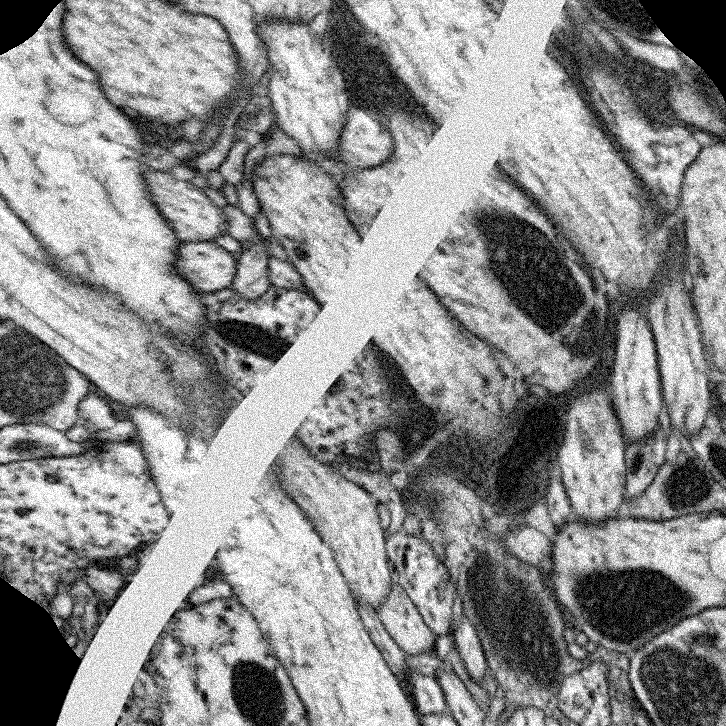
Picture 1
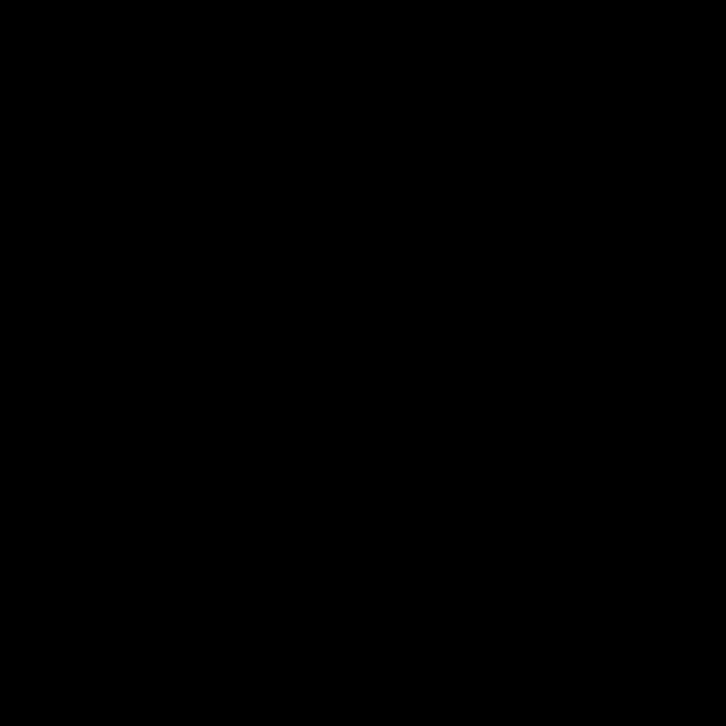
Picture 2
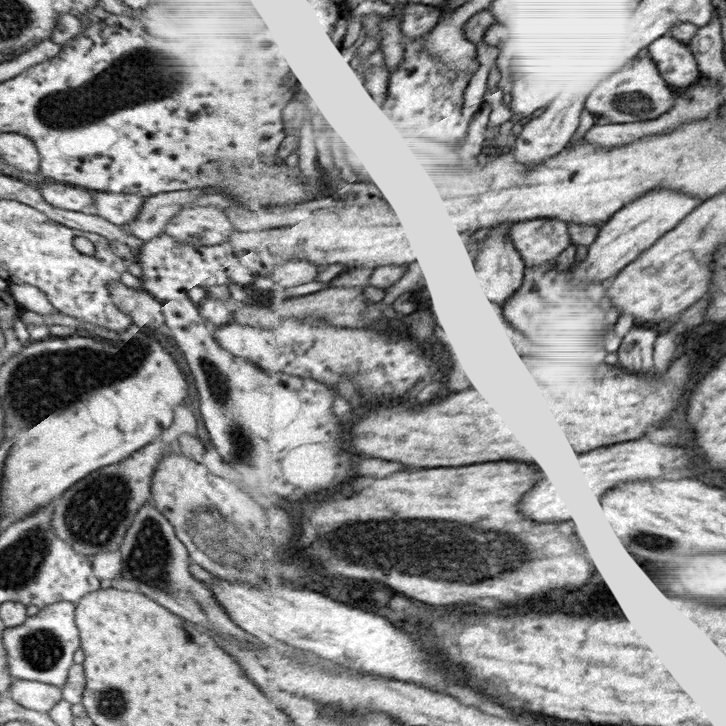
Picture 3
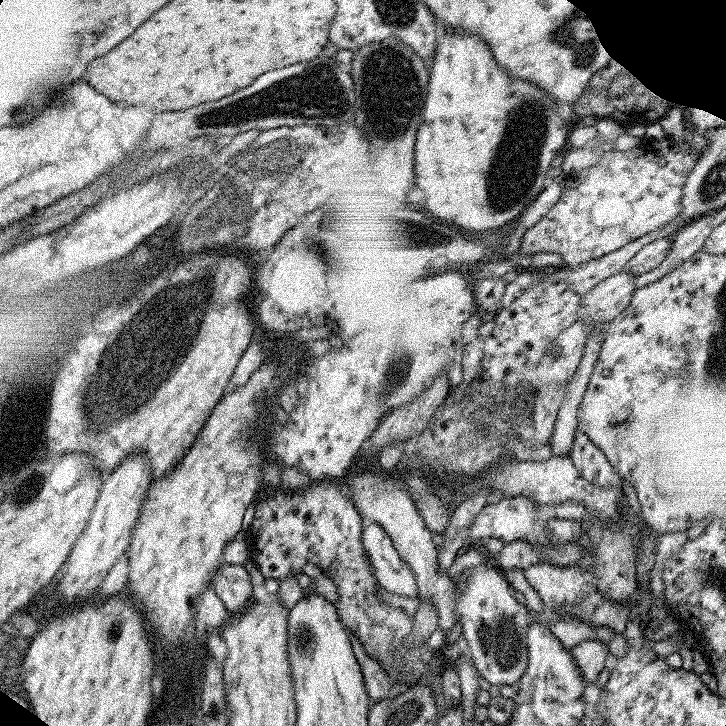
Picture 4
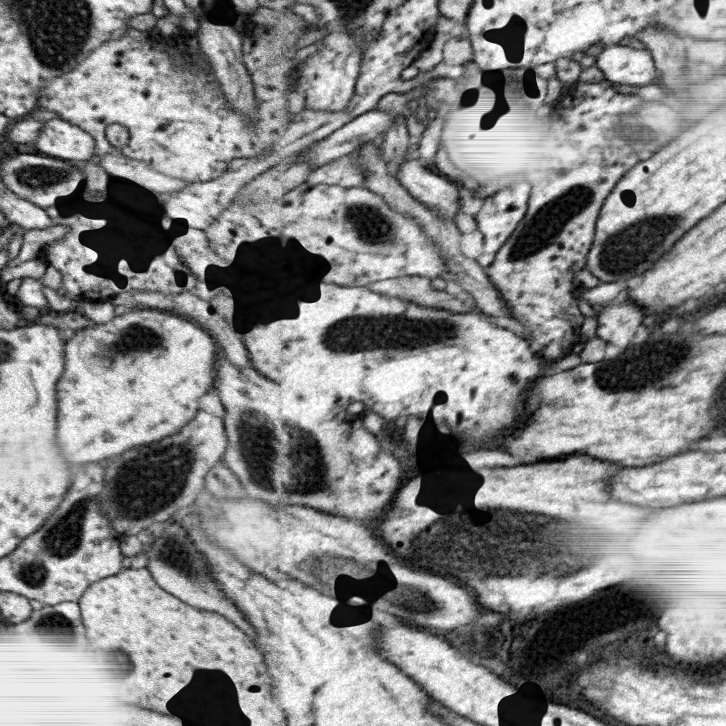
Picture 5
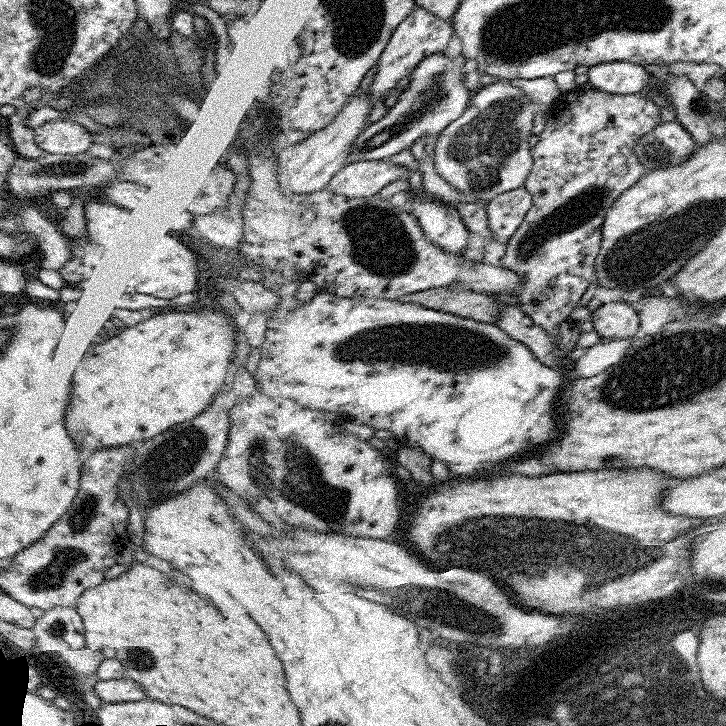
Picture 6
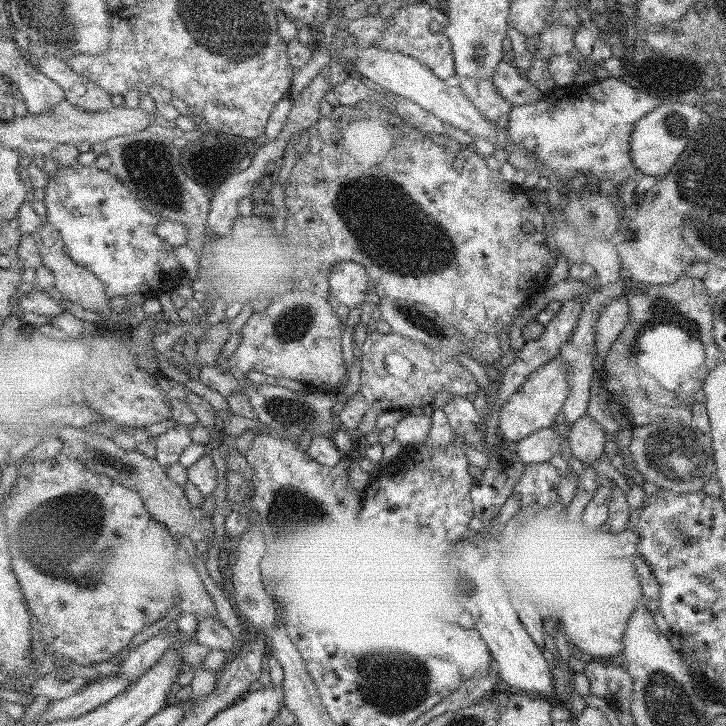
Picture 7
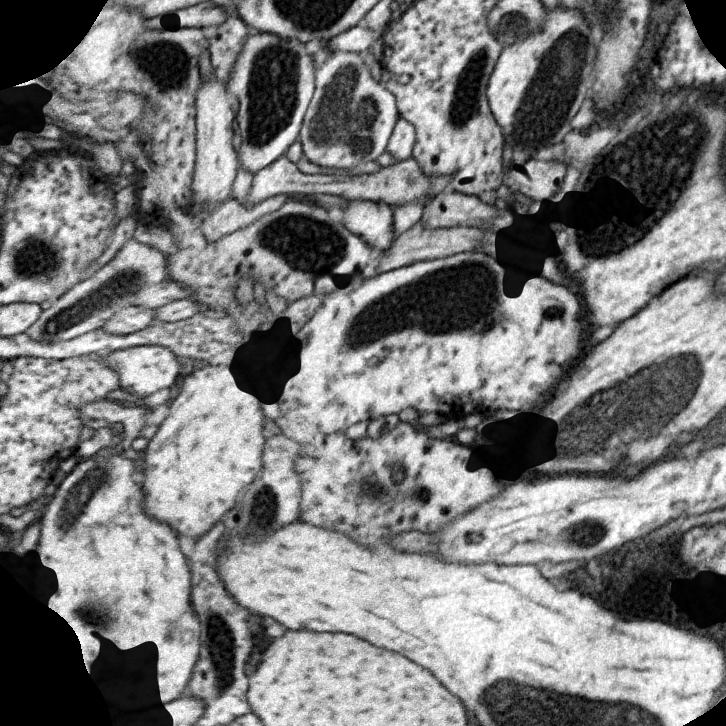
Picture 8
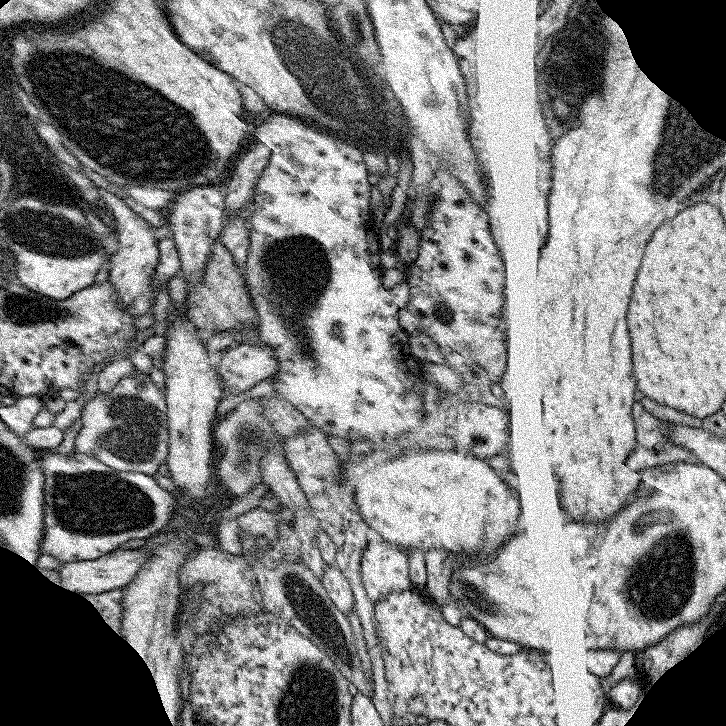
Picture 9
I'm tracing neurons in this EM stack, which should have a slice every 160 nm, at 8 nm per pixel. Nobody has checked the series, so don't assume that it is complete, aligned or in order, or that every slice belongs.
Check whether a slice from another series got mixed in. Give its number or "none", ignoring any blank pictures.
7

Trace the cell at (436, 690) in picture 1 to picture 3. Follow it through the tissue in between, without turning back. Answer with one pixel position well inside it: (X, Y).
(118, 209)

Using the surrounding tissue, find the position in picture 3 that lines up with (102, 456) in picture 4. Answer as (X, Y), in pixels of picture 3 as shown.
(609, 509)

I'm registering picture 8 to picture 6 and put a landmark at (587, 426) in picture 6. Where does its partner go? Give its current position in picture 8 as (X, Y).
(580, 292)

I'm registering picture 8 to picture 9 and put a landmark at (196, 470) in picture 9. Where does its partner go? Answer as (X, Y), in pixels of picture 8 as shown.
(292, 192)

